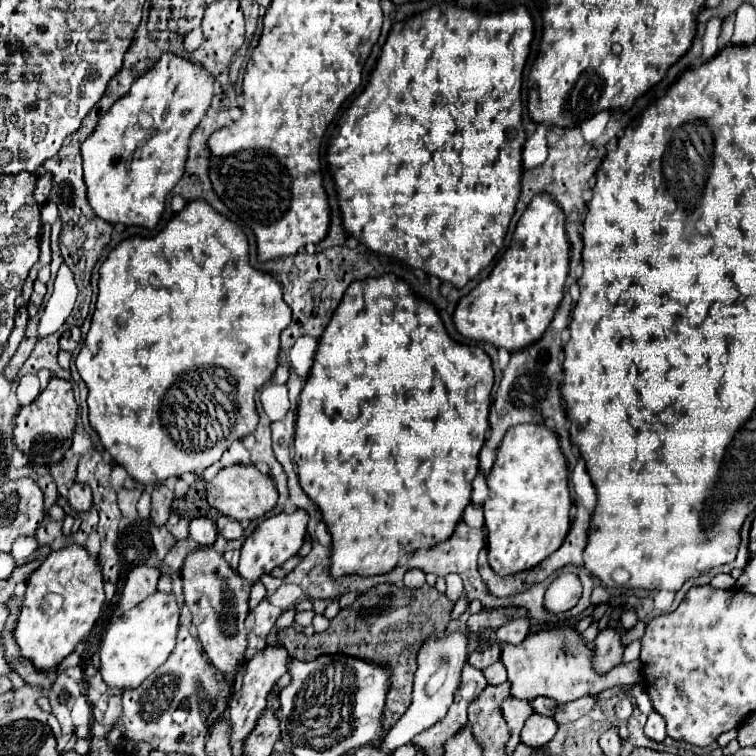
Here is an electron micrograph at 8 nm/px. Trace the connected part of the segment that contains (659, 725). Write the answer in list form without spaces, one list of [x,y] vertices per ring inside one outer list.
[[[650,712],[648,722],[644,726],[644,734],[656,742],[662,742],[666,738],[666,720],[658,712]]]

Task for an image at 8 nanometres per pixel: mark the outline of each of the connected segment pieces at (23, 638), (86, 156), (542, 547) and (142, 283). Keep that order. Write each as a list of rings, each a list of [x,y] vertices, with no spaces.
[[[70,544],[62,550],[50,552],[40,568],[30,574],[26,584],[28,588],[14,638],[22,656],[30,658],[36,668],[56,668],[68,654],[74,652],[74,646],[94,628],[96,620],[100,618],[104,606],[102,566],[84,546]]]
[[[166,52],[146,74],[134,80],[130,92],[116,100],[112,108],[98,120],[94,132],[82,142],[80,152],[84,160],[84,182],[88,186],[88,200],[94,212],[110,224],[146,226],[154,228],[164,212],[166,196],[184,174],[188,158],[188,142],[194,128],[206,114],[214,96],[216,78],[202,66],[172,52]]]
[[[544,424],[512,426],[500,442],[486,484],[490,490],[484,502],[488,562],[500,576],[534,568],[562,546],[574,502],[568,488],[568,464],[552,428]]]
[[[198,198],[186,204],[182,212],[178,212],[152,240],[132,236],[122,240],[106,258],[100,268],[100,282],[98,282],[98,302],[92,316],[90,330],[86,334],[84,346],[76,358],[76,368],[86,382],[88,394],[88,408],[90,408],[90,424],[98,432],[104,448],[110,452],[112,460],[118,462],[128,470],[132,478],[140,484],[156,484],[166,482],[170,476],[180,476],[186,472],[202,472],[204,468],[212,466],[220,460],[222,452],[228,448],[232,440],[240,440],[254,432],[258,424],[256,414],[256,392],[272,378],[278,366],[278,352],[280,352],[280,334],[290,324],[292,312],[290,306],[282,298],[282,286],[266,272],[256,270],[248,262],[248,238],[238,224],[228,220],[224,214],[216,212],[206,200]]]

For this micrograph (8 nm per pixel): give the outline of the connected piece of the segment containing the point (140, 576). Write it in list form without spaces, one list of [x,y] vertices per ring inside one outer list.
[[[146,564],[136,566],[128,574],[128,578],[126,578],[126,584],[124,584],[124,590],[122,590],[122,598],[118,602],[118,608],[130,610],[136,604],[140,604],[144,598],[148,598],[150,594],[154,594],[156,592],[158,578],[160,578],[160,568],[146,566]]]

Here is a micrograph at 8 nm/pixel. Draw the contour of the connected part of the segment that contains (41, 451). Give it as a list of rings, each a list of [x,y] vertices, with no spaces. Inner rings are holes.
[[[52,378],[46,386],[46,390],[28,406],[22,406],[16,416],[16,428],[14,428],[14,442],[20,452],[24,452],[32,466],[50,466],[54,462],[60,462],[72,446],[72,434],[76,428],[76,416],[78,416],[78,404],[72,394],[70,382],[62,378]]]

